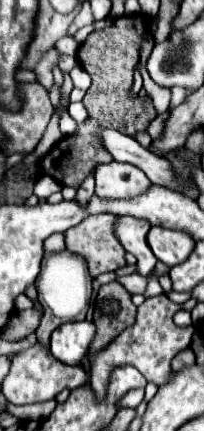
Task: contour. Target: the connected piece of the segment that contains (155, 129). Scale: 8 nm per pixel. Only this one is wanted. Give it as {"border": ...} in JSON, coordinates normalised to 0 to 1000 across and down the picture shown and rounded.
{"border":[[[814,258],[814,262],[794,262],[794,267],[775,267],[745,285],[735,285],[735,295],[725,295],[725,309],[735,309],[735,318],[755,323],[755,318],[794,318],[794,290],[814,290],[814,271],[824,271],[833,262]]]}

